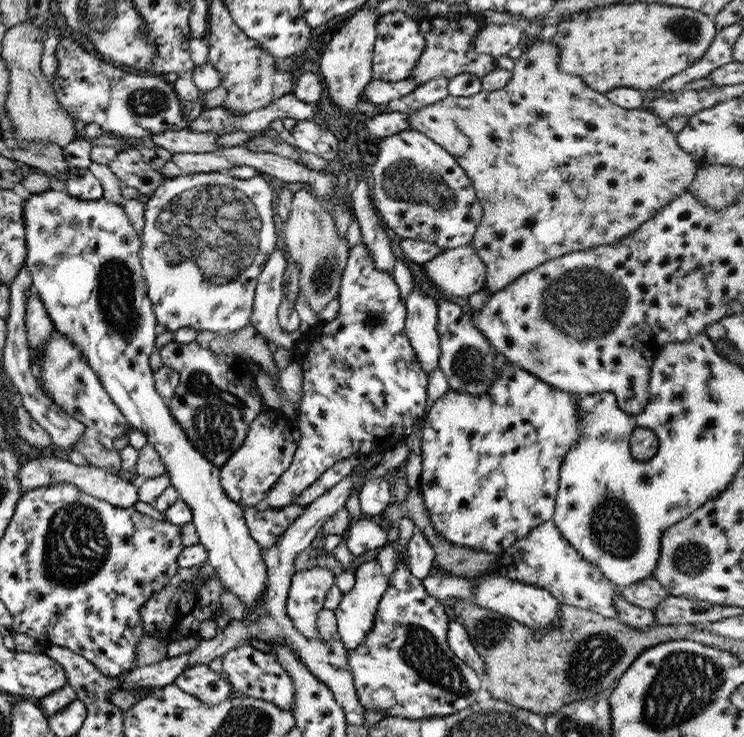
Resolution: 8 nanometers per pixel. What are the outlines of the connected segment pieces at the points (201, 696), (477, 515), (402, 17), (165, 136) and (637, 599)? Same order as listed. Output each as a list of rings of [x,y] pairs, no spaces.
[[[207,664],[185,668],[172,683],[207,706],[215,706],[232,695],[227,680],[221,674],[209,670]]]
[[[501,359],[499,373],[495,375],[491,385],[483,393],[473,395],[473,393],[454,391],[448,388],[441,397],[432,402],[422,417],[423,429],[421,429],[420,444],[421,474],[419,474],[417,488],[423,497],[423,508],[427,512],[436,536],[454,546],[478,549],[479,551],[497,556],[505,549],[511,547],[516,540],[523,538],[531,529],[536,528],[543,522],[550,521],[554,514],[554,501],[556,491],[558,490],[558,472],[561,462],[563,462],[565,454],[569,452],[569,448],[575,446],[575,442],[579,440],[579,431],[577,430],[579,430],[579,420],[581,420],[581,417],[577,413],[578,395],[566,390],[555,389],[555,387],[551,387],[551,385],[531,375],[531,373],[520,369],[519,366]]]
[[[403,12],[383,14],[376,23],[376,40],[372,49],[371,79],[382,82],[405,80],[415,69],[423,52],[424,39],[419,33],[418,21]]]
[[[191,129],[166,130],[159,134],[151,135],[151,141],[157,147],[163,148],[173,153],[205,153],[215,152],[217,148],[216,141],[222,134],[214,132],[193,132]]]
[[[643,579],[619,589],[621,596],[633,606],[653,610],[669,594],[655,579]]]

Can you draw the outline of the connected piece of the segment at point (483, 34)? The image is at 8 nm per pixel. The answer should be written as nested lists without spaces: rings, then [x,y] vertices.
[[[483,25],[474,39],[473,49],[494,58],[504,56],[513,46],[523,42],[523,32],[512,25]]]

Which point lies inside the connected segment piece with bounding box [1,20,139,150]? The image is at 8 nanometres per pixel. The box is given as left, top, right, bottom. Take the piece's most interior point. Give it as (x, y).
(35, 114)

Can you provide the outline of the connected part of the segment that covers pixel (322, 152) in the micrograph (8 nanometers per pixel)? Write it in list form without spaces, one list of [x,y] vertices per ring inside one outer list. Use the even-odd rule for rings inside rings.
[[[298,120],[289,132],[295,149],[316,154],[325,160],[335,158],[338,142],[326,128],[320,128],[313,121]]]

